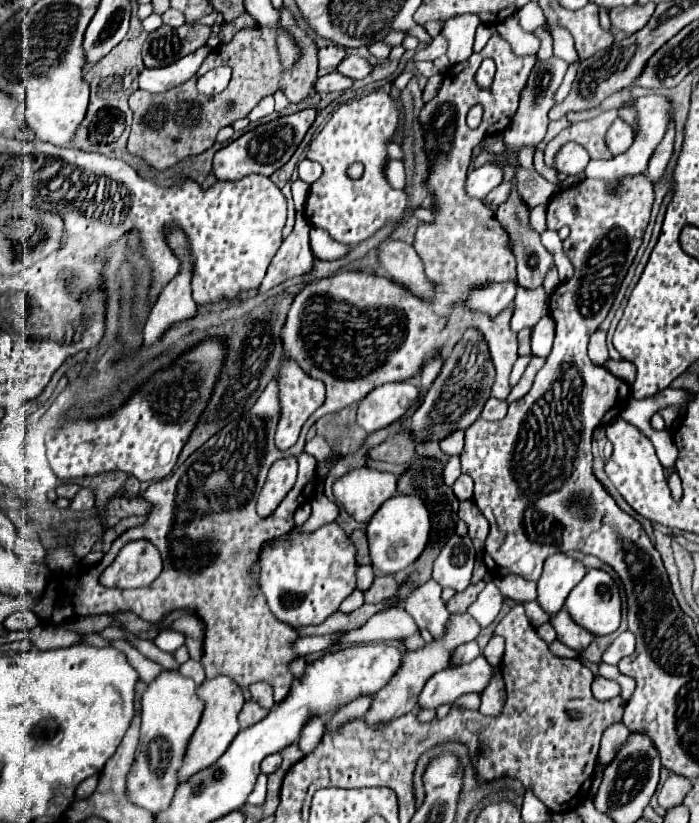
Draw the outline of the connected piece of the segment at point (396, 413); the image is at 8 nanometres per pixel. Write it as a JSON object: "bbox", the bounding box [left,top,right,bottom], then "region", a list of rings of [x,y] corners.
{"bbox":[356,382,418,432],"region":[[[412,382],[382,384],[360,400],[356,420],[366,432],[374,432],[402,418],[416,404],[416,398],[418,388]]]}

